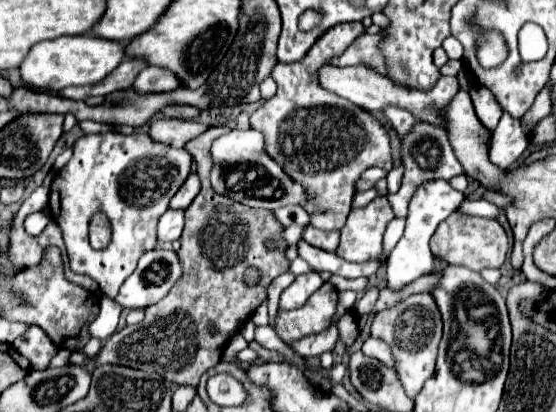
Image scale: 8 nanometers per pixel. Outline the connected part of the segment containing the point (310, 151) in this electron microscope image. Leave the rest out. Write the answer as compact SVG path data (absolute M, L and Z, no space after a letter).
M343 22L343 26L333 26L331 30L327 30L327 34L323 34L323 38L319 38L319 42L315 42L315 46L307 52L307 58L301 58L291 66L279 66L277 62L271 72L271 78L277 82L277 94L271 100L265 100L251 116L251 128L263 132L265 136L267 154L275 162L279 162L279 166L283 166L285 174L295 178L295 182L299 182L303 190L307 190L309 200L303 202L303 208L309 214L311 226L319 230L341 230L345 226L355 196L355 182L367 168L393 168L387 130L363 108L323 90L317 80L319 66L327 64L331 56L339 56L361 32L365 32L361 22Z

